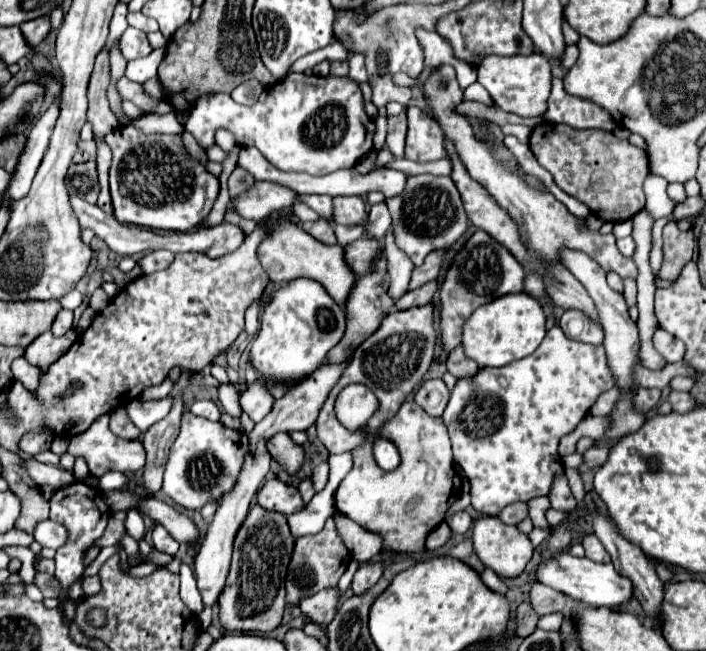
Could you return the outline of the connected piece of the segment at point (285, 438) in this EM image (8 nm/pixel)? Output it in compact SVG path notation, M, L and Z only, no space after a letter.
M287 433L275 435L275 437L267 443L267 447L269 447L271 457L281 465L281 469L283 469L287 475L295 475L295 473L303 467L305 449L303 449L301 445L293 443Z

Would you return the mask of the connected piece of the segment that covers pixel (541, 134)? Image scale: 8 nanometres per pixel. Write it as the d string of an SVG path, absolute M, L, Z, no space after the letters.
M541 123L533 129L529 147L533 155L537 157L539 165L545 167L555 183L569 195L583 201L597 217L603 221L625 221L637 215L645 207L645 193L643 193L643 181L649 173L649 161L645 151L631 145L627 139L619 139L609 131L603 129L573 129L569 125L555 125L555 123Z

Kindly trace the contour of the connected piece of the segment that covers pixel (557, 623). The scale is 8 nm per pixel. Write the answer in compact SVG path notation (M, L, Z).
M553 613L540 618L537 624L537 628L546 629L547 626L552 625L552 630L555 627L561 627L563 617L560 613Z

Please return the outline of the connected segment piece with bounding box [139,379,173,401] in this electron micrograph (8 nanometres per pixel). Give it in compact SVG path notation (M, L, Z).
M165 379L161 385L155 385L155 387L151 387L151 389L145 389L143 393L141 393L141 401L151 401L151 399L161 399L161 397L167 397L169 395L169 391L173 389L173 381L171 379Z

